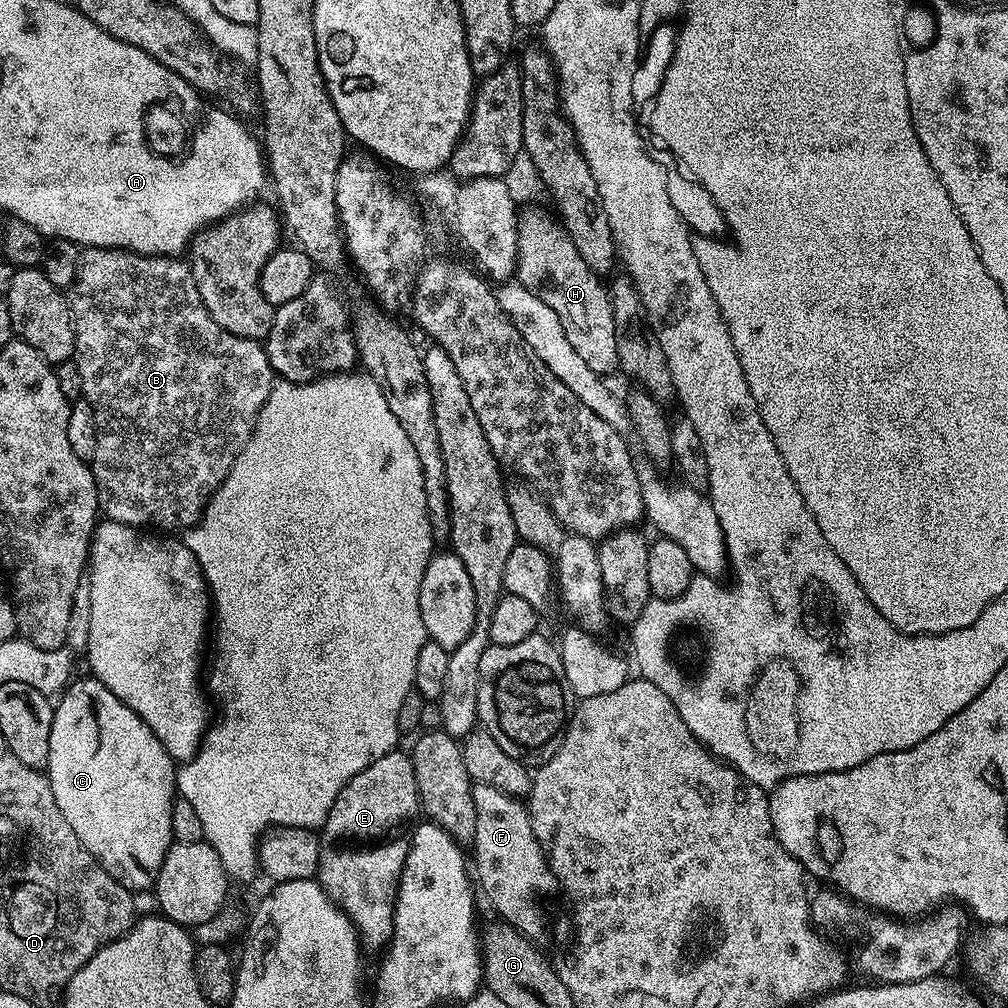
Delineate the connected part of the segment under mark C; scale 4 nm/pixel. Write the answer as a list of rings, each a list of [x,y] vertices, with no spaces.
[[[95,678],[87,679],[73,679],[68,687],[59,693],[58,699],[60,701],[58,699],[55,701],[52,714],[52,729],[50,730],[50,758],[48,759],[46,775],[50,786],[54,790],[54,802],[58,802],[58,810],[62,810],[62,818],[66,818],[66,822],[70,822],[70,830],[74,830],[74,834],[78,834],[82,846],[86,846],[86,850],[90,850],[90,854],[94,859],[118,883],[126,886],[128,891],[146,891],[155,885],[156,875],[160,869],[158,865],[152,864],[152,860],[156,860],[156,852],[160,852],[160,844],[156,844],[156,840],[164,840],[164,844],[168,848],[174,842],[172,831],[170,830],[170,810],[172,809],[173,799],[177,795],[177,765],[169,752],[162,746],[162,742],[158,742],[154,730],[150,730],[150,726],[146,726],[146,722],[142,722],[142,718],[138,718],[138,714],[134,714],[134,710],[130,710],[130,706],[126,706],[118,698],[114,698],[114,694],[110,694],[110,690],[106,690],[106,686],[102,686],[100,680]]]

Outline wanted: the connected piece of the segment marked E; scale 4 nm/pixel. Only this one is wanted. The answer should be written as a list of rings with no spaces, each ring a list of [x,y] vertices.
[[[393,750],[376,757],[374,762],[366,766],[338,794],[334,806],[330,806],[330,814],[326,818],[320,836],[320,857],[318,858],[318,868],[315,879],[324,888],[324,893],[331,900],[340,905],[340,909],[352,919],[352,925],[360,937],[360,943],[365,949],[377,948],[383,949],[392,939],[392,915],[396,909],[396,888],[400,884],[400,875],[404,869],[400,856],[396,856],[396,866],[380,866],[378,878],[338,878],[338,868],[330,866],[332,854],[338,852],[356,852],[356,850],[376,850],[382,846],[388,846],[392,842],[410,842],[410,834],[402,834],[396,830],[390,830],[392,826],[398,824],[398,820],[406,818],[412,808],[412,783],[414,782],[414,766],[412,765],[411,755],[407,751]]]

